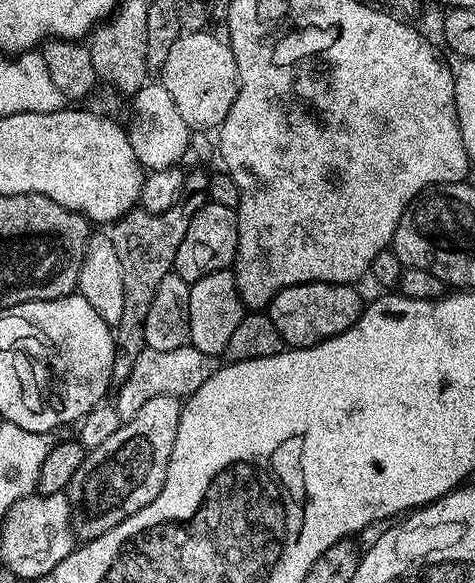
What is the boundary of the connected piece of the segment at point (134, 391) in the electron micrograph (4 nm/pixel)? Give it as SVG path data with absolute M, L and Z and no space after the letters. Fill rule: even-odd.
M190 343L177 347L177 351L153 351L145 348L137 355L137 363L133 363L133 371L129 371L129 379L118 386L119 393L113 398L113 404L120 422L133 419L145 403L154 397L177 397L186 399L213 375L217 368L216 358L205 355L205 351L197 351Z

